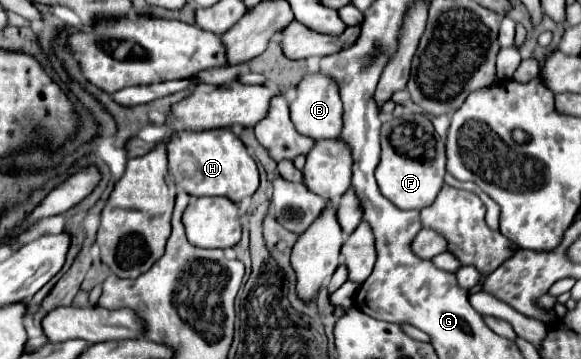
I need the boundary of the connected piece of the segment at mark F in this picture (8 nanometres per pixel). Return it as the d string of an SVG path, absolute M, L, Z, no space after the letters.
M411 113L409 117L399 117L385 121L381 127L381 161L375 169L375 179L383 197L387 197L397 209L423 209L431 205L443 187L445 175L445 143L439 135L433 135L433 125L425 115Z

